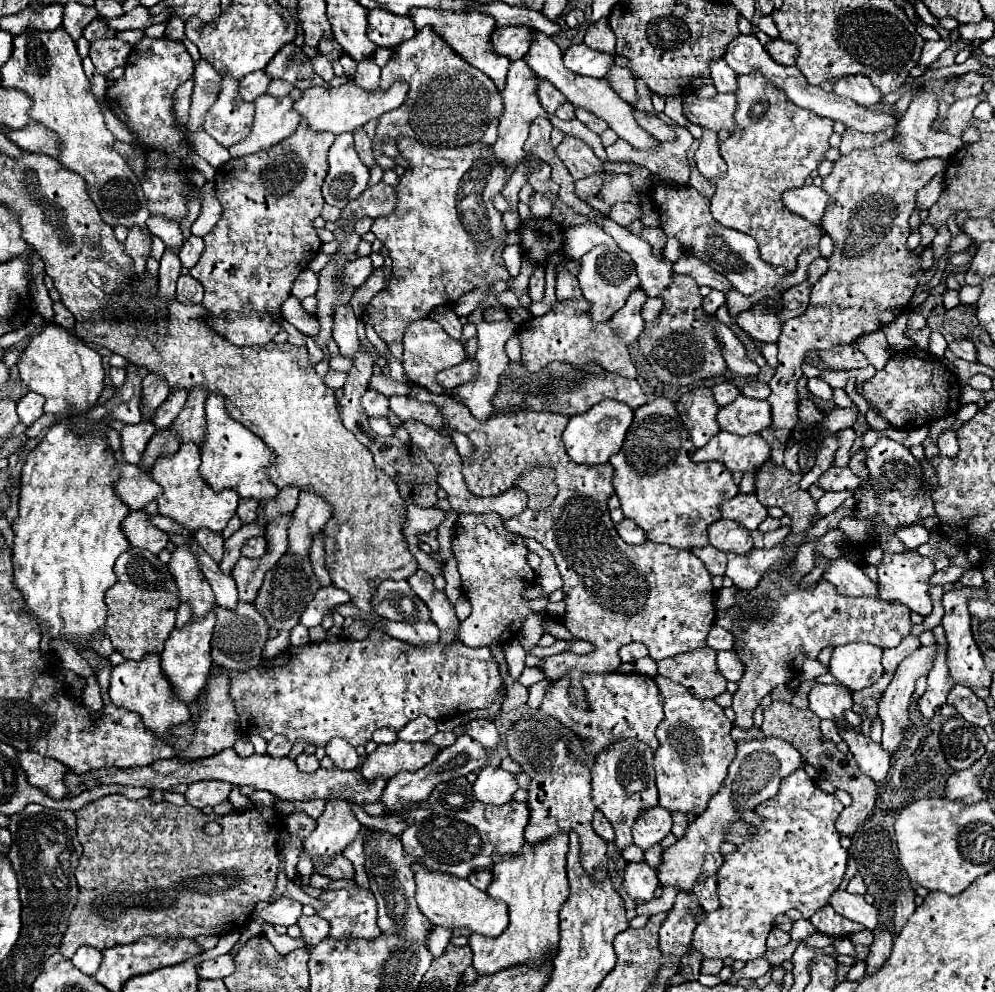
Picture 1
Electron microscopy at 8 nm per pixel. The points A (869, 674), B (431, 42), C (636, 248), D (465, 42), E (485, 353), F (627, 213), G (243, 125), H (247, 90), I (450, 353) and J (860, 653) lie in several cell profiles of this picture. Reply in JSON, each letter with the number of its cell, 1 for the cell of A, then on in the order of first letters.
{"A":1,"B":2,"C":3,"D":4,"E":5,"F":6,"G":7,"H":8,"I":9,"J":1}

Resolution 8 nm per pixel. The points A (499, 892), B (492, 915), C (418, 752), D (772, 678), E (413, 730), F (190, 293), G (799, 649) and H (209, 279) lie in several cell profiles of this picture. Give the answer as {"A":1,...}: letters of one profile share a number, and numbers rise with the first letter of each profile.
{"A":1,"B":2,"C":3,"D":4,"E":5,"F":6,"G":4,"H":7}

